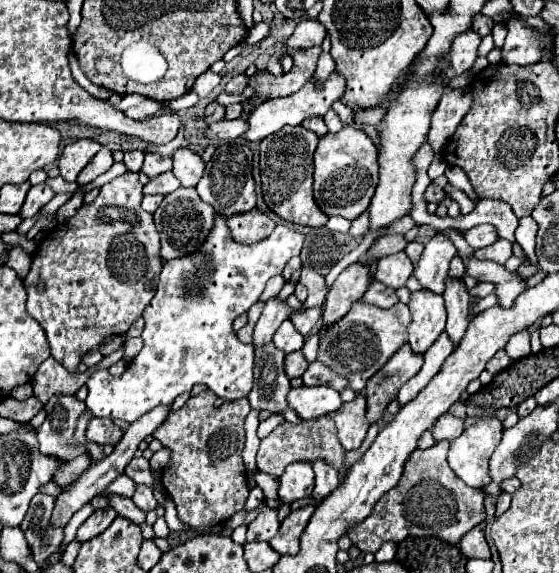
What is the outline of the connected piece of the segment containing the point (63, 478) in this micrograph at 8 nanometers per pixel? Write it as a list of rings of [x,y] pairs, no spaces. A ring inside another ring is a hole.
[[[80,455],[80,457],[76,457],[74,461],[70,461],[66,467],[62,467],[60,471],[56,471],[56,475],[54,475],[54,481],[62,487],[62,489],[66,489],[68,485],[72,485],[88,467],[90,467],[90,459],[88,459],[88,455]]]

